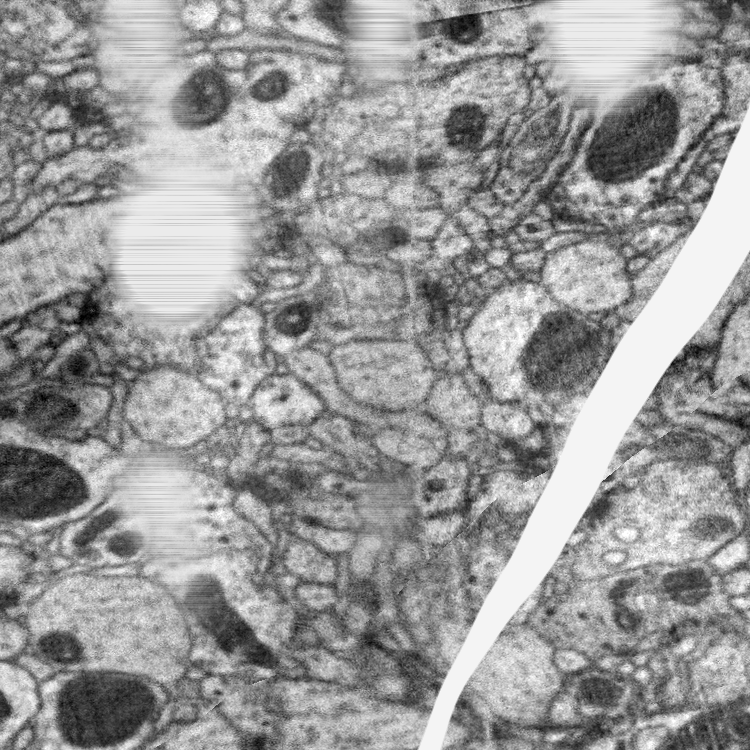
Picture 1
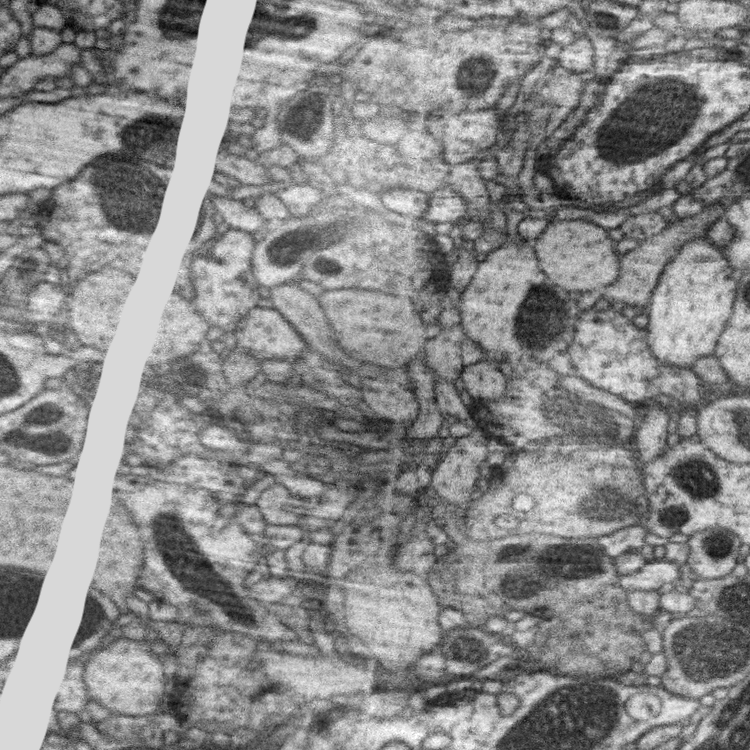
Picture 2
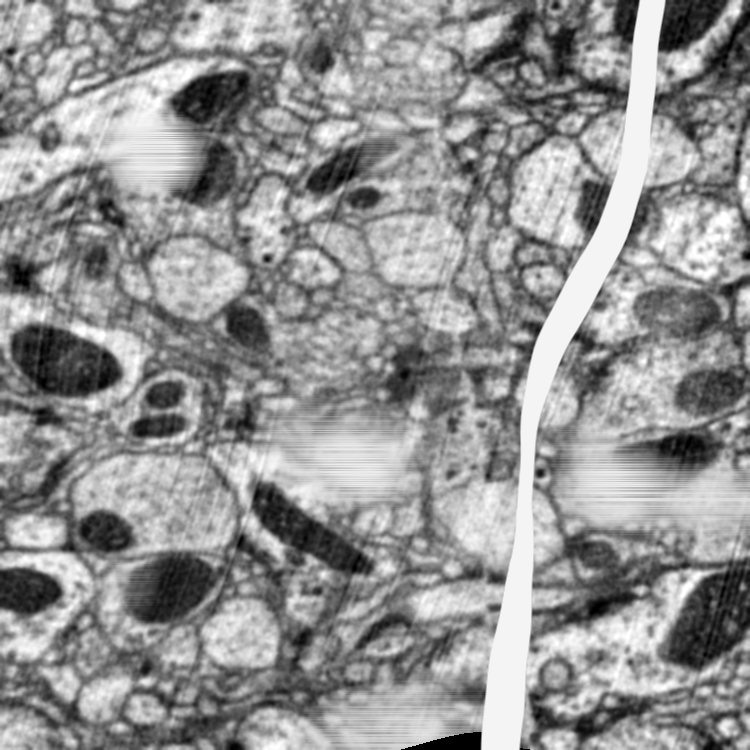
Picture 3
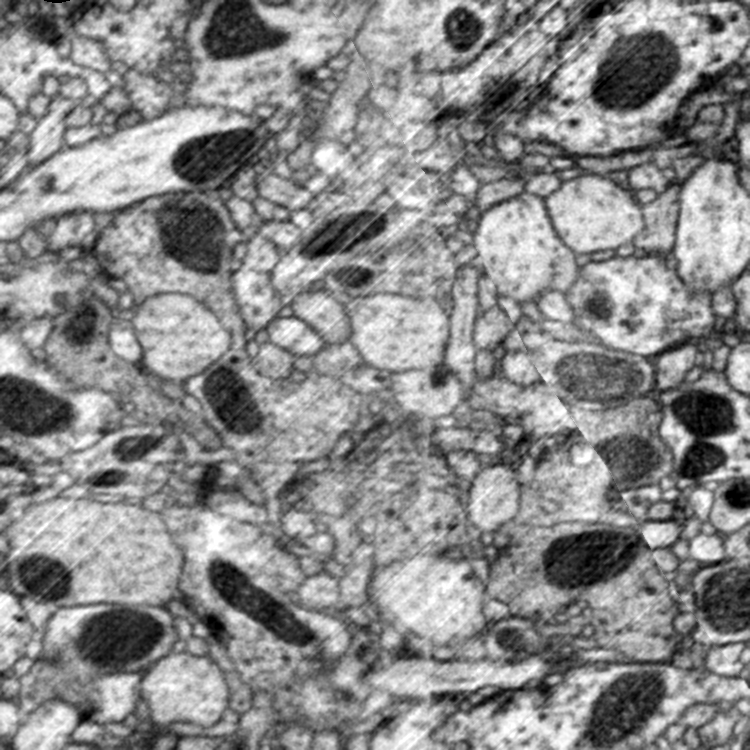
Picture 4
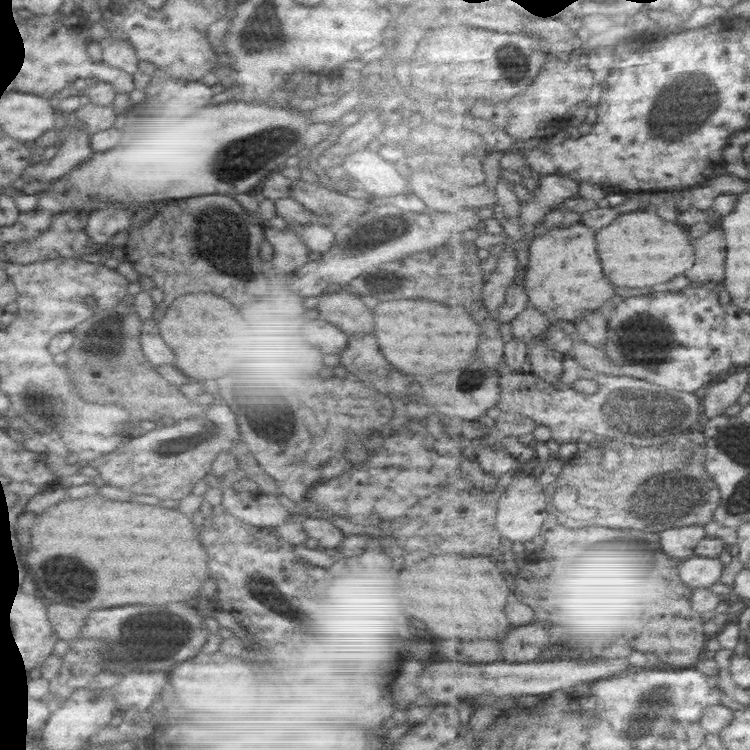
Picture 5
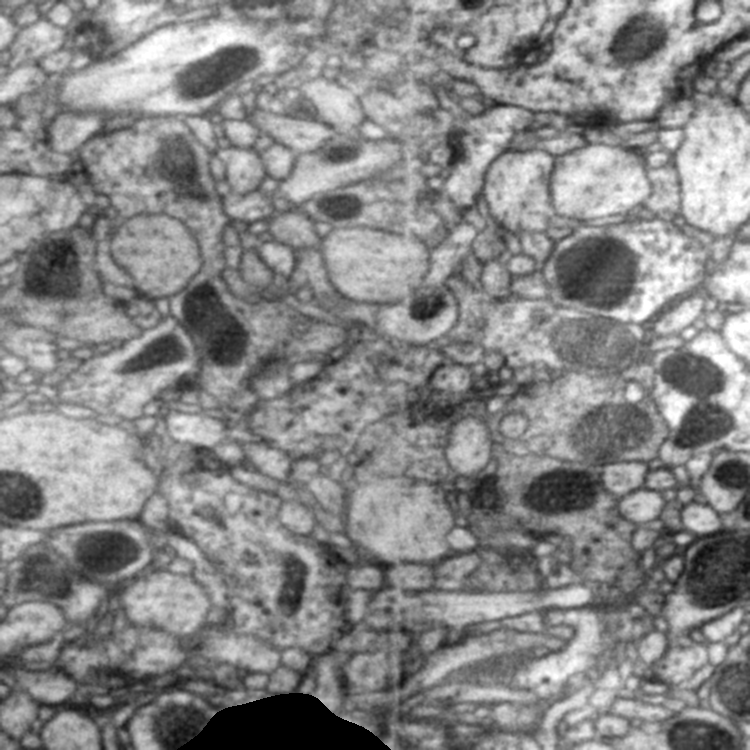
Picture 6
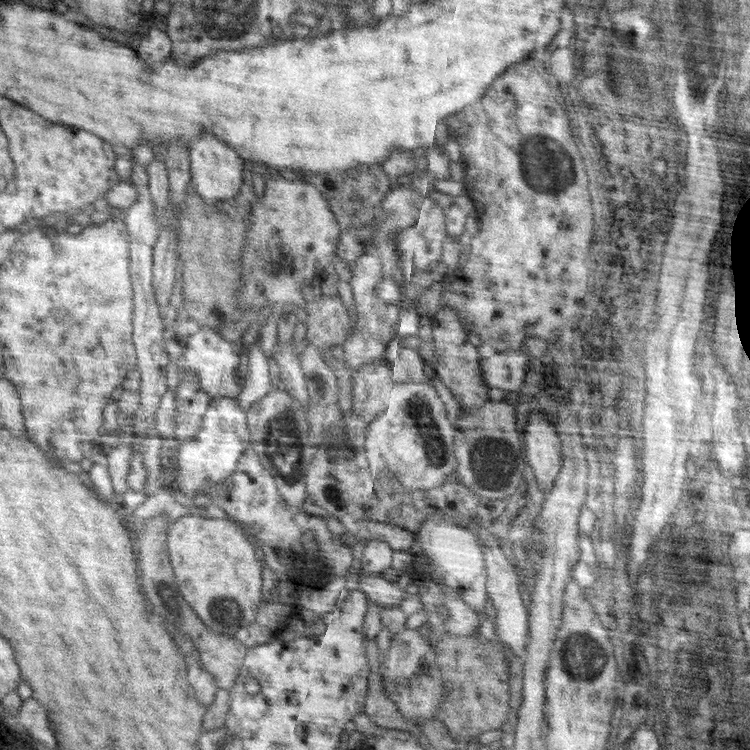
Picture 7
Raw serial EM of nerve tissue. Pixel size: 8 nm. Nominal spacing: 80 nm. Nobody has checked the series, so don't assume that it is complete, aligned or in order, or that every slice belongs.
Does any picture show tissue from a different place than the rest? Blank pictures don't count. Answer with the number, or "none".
7

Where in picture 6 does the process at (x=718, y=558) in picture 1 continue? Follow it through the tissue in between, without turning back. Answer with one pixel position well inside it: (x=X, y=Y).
(x=622, y=478)

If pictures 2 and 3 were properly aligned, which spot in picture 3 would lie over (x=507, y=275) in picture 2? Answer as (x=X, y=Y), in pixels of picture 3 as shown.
(x=551, y=175)

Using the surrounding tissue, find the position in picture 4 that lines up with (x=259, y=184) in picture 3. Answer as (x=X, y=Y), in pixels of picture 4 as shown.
(x=249, y=250)

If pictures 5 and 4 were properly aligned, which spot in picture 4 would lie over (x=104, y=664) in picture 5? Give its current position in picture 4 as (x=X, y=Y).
(x=78, y=662)

